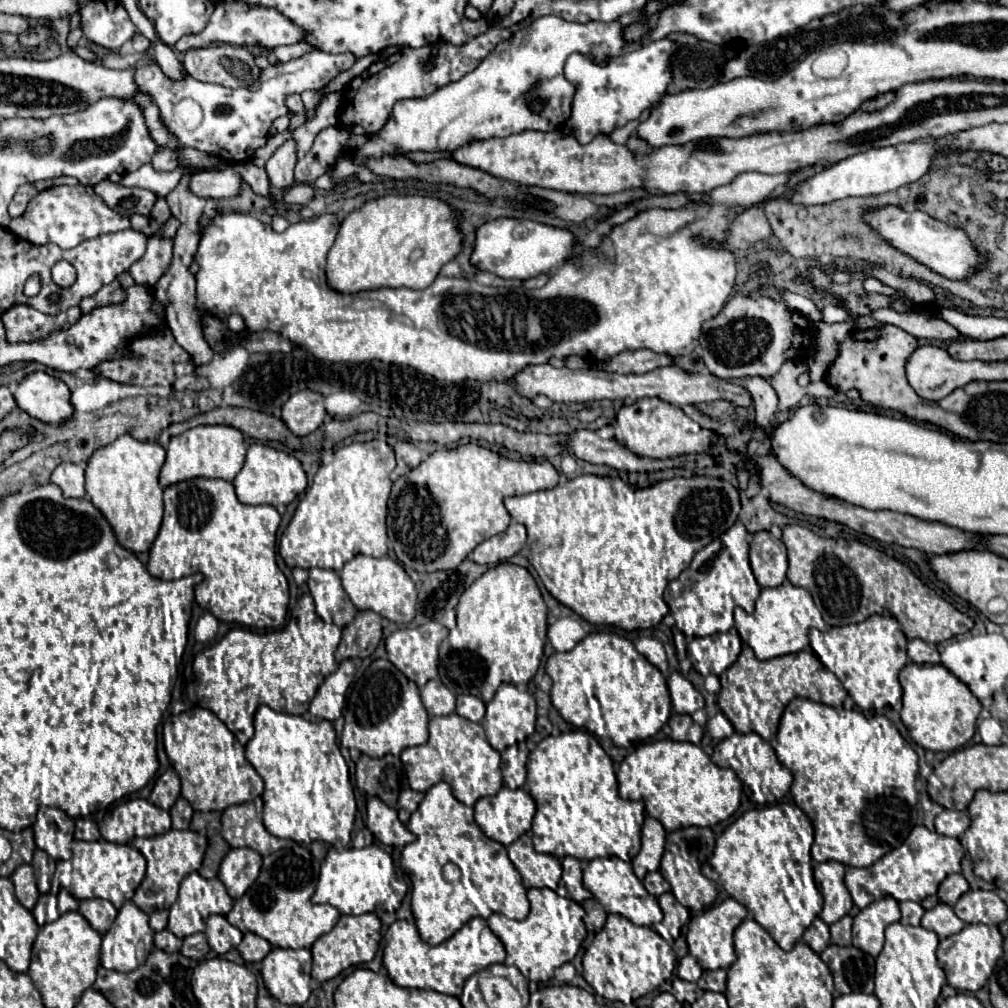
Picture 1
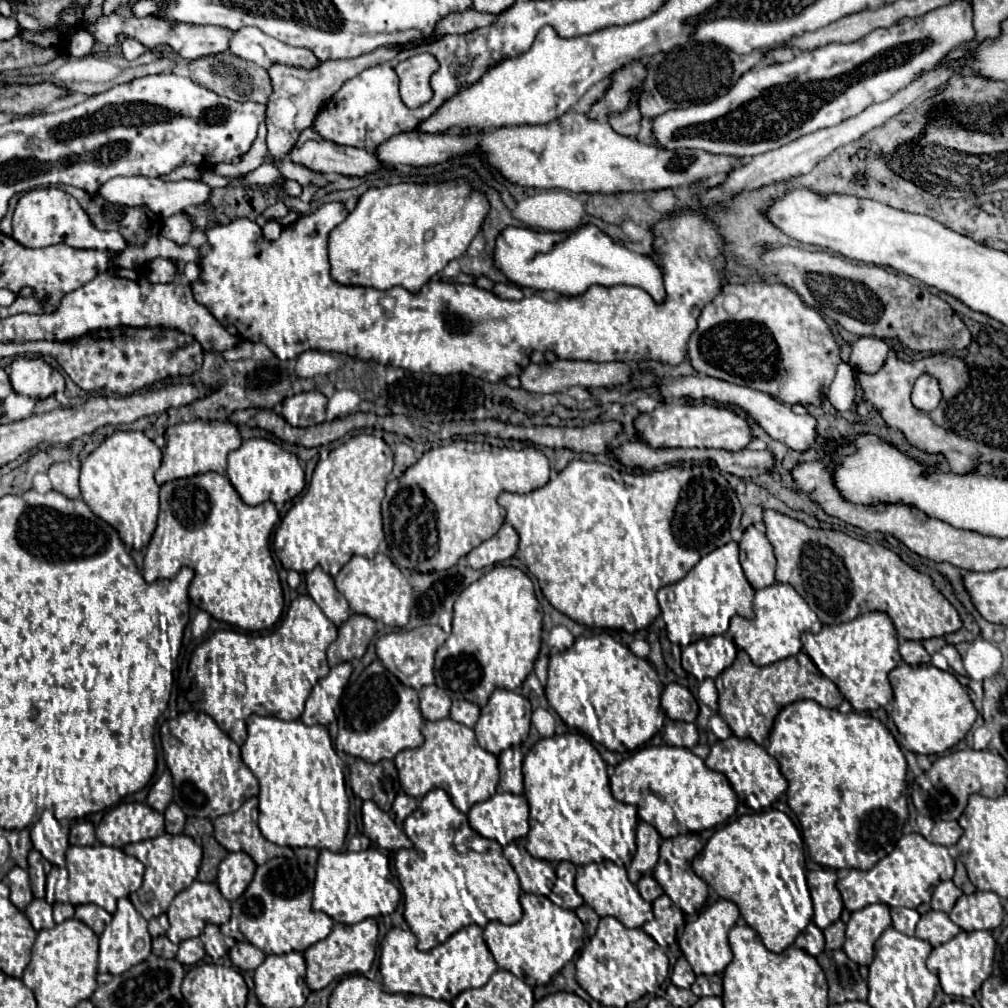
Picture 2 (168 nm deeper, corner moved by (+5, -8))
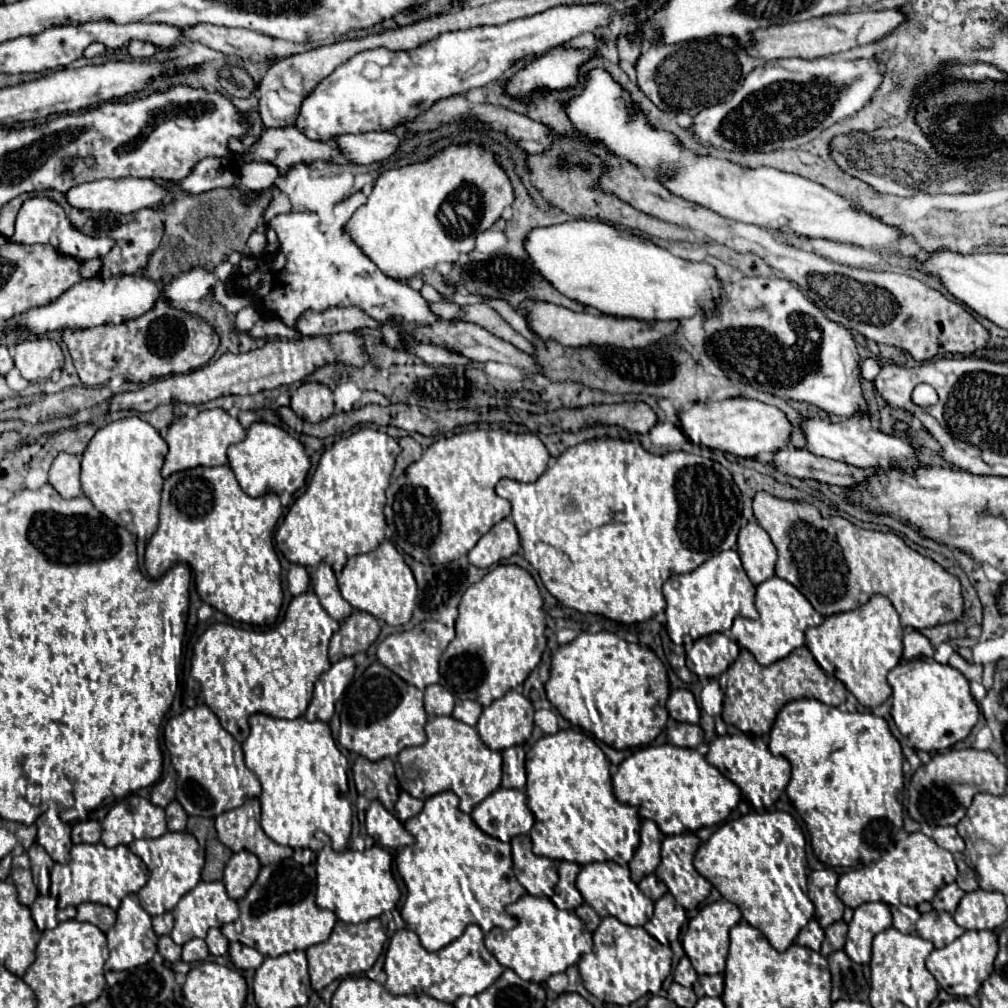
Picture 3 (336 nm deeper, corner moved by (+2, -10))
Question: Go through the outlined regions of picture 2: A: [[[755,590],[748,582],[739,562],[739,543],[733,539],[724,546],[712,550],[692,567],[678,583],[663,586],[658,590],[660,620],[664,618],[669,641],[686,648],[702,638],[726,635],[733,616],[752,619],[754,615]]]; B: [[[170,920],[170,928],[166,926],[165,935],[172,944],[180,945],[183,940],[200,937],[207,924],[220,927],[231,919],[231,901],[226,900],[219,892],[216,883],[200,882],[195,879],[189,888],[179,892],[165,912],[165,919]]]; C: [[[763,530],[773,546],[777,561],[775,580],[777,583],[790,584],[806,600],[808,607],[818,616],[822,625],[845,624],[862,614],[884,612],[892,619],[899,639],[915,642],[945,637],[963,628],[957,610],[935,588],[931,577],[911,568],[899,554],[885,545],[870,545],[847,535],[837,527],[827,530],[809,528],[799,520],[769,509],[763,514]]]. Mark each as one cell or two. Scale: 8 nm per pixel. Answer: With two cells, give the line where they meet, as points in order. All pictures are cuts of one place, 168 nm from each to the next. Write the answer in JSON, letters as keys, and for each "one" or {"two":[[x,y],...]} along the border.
{"A":"one","B":"one","C":"one"}

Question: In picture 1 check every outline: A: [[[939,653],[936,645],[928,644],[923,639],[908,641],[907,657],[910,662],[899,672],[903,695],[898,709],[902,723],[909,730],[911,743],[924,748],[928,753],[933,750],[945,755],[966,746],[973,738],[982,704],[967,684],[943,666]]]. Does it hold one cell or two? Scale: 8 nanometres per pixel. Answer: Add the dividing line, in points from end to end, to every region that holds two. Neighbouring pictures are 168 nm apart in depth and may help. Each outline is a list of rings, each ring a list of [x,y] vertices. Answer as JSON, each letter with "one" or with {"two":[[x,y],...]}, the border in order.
{"A":{"two":[[910,662],[925,663],[940,663]]}}

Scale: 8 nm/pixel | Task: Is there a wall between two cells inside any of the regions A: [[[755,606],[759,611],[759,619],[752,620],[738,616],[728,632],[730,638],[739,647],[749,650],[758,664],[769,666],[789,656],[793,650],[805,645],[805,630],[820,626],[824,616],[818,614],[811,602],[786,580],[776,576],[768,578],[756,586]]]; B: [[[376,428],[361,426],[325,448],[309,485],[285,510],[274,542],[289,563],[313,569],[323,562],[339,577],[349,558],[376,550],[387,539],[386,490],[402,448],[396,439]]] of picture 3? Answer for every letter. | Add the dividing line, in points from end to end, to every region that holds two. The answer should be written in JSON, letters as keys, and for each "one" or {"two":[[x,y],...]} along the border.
{"A":"one","B":"one"}

